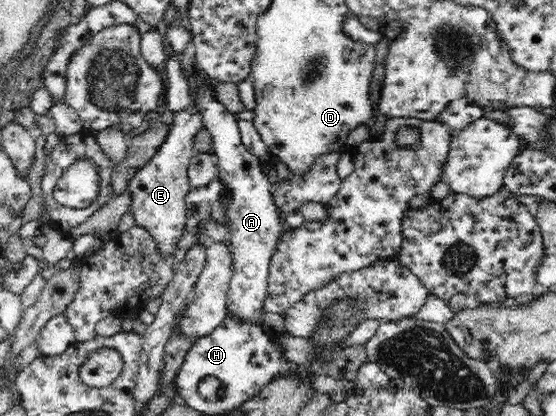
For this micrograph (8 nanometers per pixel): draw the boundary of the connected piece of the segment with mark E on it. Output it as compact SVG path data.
M192 106L173 115L173 122L168 125L163 142L156 148L153 156L135 174L129 178L127 189L128 211L131 212L135 225L152 239L156 247L157 258L166 264L179 250L179 242L186 221L185 195L191 188L187 181L187 163L195 154L194 138L202 127L199 114Z

